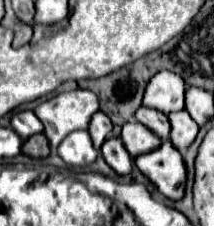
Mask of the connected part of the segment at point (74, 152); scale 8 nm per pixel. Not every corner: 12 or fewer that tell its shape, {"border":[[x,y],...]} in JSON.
{"border":[[72,131],[58,145],[68,165],[90,165],[98,157],[86,131]]}

